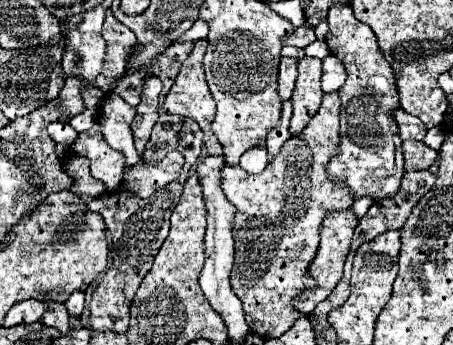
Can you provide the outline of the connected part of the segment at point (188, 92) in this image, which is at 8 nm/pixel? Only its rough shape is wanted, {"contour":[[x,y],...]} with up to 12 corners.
{"contour":[[206,40],[184,60],[164,110],[212,124],[216,102],[204,80]]}

